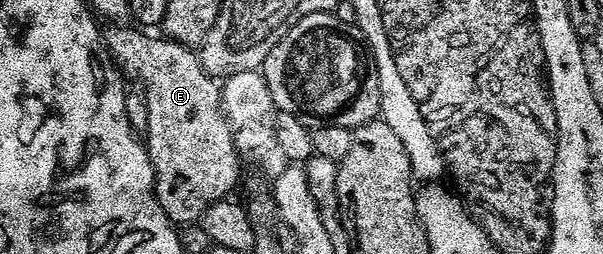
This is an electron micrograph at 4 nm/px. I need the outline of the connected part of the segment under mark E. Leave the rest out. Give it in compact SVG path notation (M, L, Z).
M110 26L110 29L105 29L104 43L107 52L110 54L110 59L114 61L119 72L127 81L139 80L143 84L141 87L144 89L144 95L146 97L146 109L148 110L147 128L144 133L144 143L146 145L146 152L150 155L150 161L154 167L154 197L160 202L160 206L164 210L164 214L169 218L170 223L175 226L181 226L181 224L190 224L201 219L204 210L209 204L214 204L217 200L227 199L231 195L230 192L234 187L236 189L240 184L240 175L238 176L238 164L240 165L240 157L238 151L234 146L234 136L230 132L230 128L226 124L226 117L222 114L222 93L219 85L216 83L215 77L209 76L204 70L199 53L193 48L186 48L182 44L177 44L175 40L168 40L165 38L159 38L157 35L145 36L142 31L137 27L126 28L128 26Z

